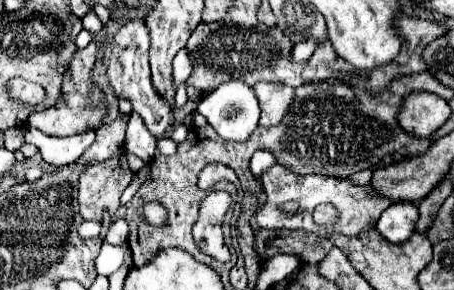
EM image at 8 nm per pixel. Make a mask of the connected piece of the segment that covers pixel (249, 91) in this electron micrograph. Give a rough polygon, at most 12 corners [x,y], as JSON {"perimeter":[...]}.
{"perimeter":[[241,79],[221,83],[197,111],[221,139],[243,143],[259,101]]}

